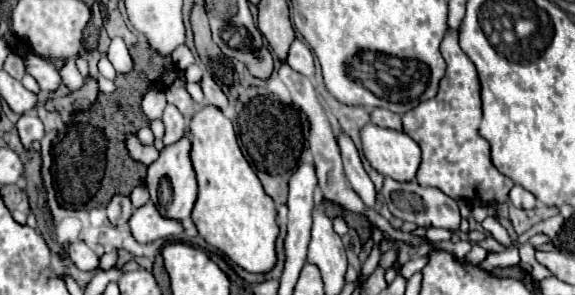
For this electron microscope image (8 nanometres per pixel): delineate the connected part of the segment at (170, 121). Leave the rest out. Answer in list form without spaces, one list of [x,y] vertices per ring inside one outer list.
[[[166,105],[164,109],[164,117],[162,117],[164,125],[166,125],[166,135],[164,135],[164,143],[170,145],[174,141],[178,141],[178,137],[182,137],[184,129],[186,129],[186,119],[184,115],[174,107],[174,105]]]

